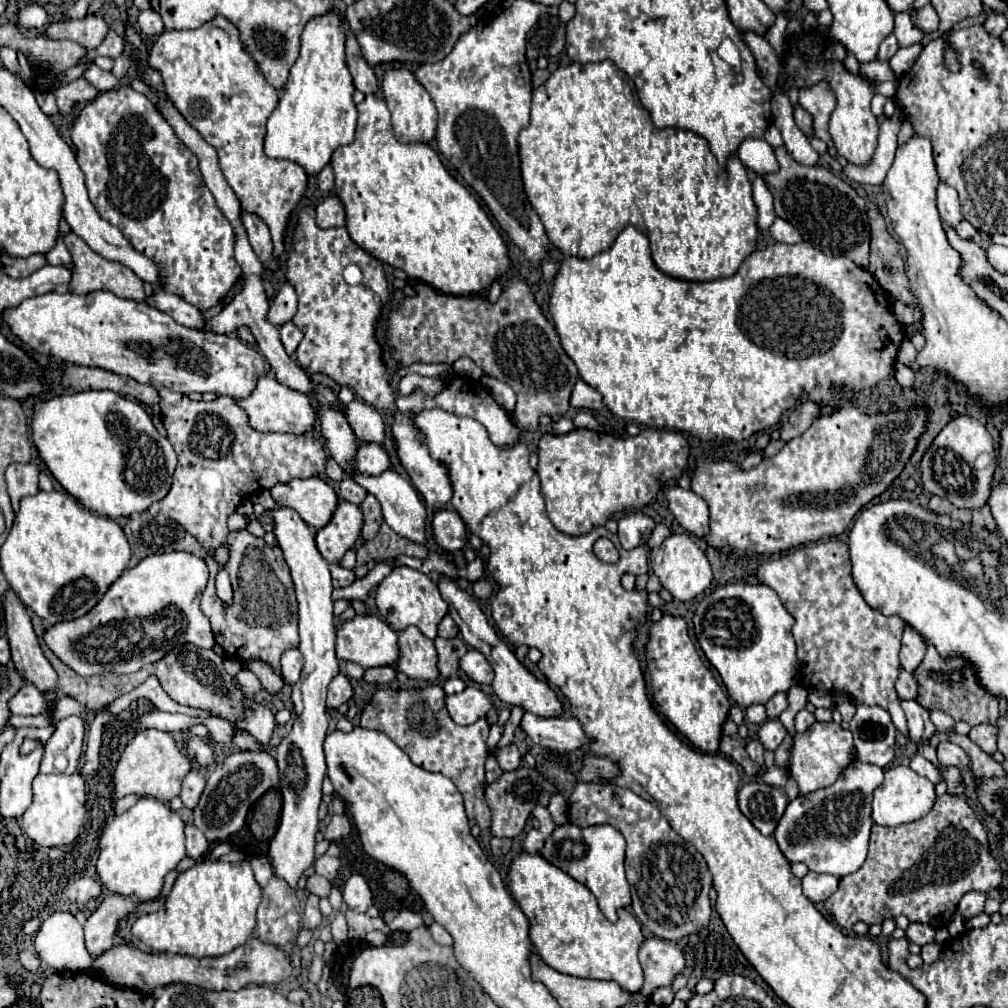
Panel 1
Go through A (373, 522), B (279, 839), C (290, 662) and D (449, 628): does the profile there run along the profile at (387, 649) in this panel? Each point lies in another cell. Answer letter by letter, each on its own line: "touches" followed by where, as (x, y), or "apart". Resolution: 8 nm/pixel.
A: apart
B: touches (335, 643)
C: apart
D: apart

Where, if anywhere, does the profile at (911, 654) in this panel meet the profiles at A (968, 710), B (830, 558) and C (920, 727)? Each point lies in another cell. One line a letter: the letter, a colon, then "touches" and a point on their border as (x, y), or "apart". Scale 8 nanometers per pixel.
A: touches (922, 659)
B: touches (900, 648)
C: apart

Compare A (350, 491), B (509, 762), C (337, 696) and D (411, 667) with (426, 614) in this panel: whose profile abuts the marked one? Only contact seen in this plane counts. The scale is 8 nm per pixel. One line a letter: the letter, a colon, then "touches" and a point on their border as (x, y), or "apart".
A: apart
B: apart
C: apart
D: touches (418, 629)

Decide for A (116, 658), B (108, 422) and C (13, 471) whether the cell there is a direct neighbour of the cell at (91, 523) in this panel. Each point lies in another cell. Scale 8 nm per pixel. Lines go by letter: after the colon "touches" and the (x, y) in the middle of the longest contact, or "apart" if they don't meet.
A: touches (94, 604)
B: touches (86, 507)
C: touches (24, 497)

